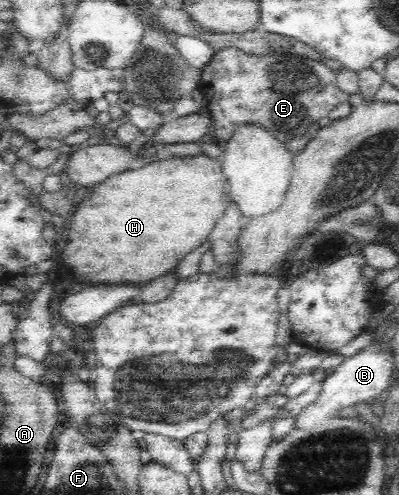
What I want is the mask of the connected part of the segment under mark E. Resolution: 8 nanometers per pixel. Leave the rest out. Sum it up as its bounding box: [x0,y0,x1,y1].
[197,48,350,157]

